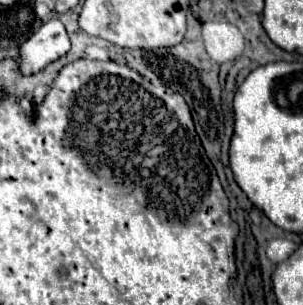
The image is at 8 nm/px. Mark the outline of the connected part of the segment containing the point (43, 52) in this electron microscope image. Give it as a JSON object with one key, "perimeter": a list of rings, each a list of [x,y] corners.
{"perimeter":[[[49,19],[47,23],[41,25],[37,33],[33,33],[17,49],[19,49],[17,71],[27,77],[35,75],[45,65],[63,57],[71,49],[71,45],[63,23],[59,19]]]}

